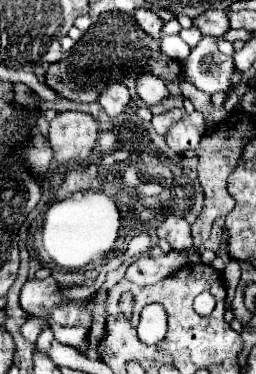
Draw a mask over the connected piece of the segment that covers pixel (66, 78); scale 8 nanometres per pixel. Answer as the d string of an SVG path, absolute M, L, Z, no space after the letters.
M134 16L126 18L126 24L92 24L84 36L76 42L76 46L70 50L70 56L66 60L60 60L56 64L50 64L50 68L44 74L46 86L50 86L58 96L74 102L96 102L100 92L112 84L112 82L122 82L136 94L136 76L140 72L154 72L160 78L168 82L168 88L172 96L164 100L158 106L148 106L152 114L166 112L170 108L182 106L182 94L178 88L178 78L180 78L180 66L172 58L168 58L160 50L160 40L152 40L150 36L144 36L140 32L140 26L136 24Z

